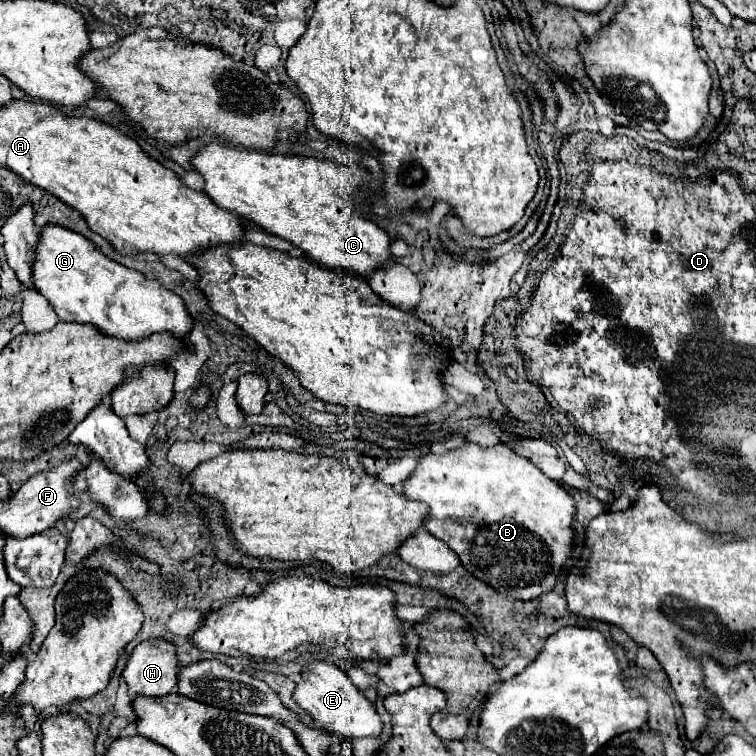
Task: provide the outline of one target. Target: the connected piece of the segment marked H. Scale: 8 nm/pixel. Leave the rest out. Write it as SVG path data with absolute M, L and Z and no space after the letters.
M158 639L134 647L122 677L128 685L128 697L134 701L134 695L164 697L172 693L176 687L176 673L176 647L166 639Z

